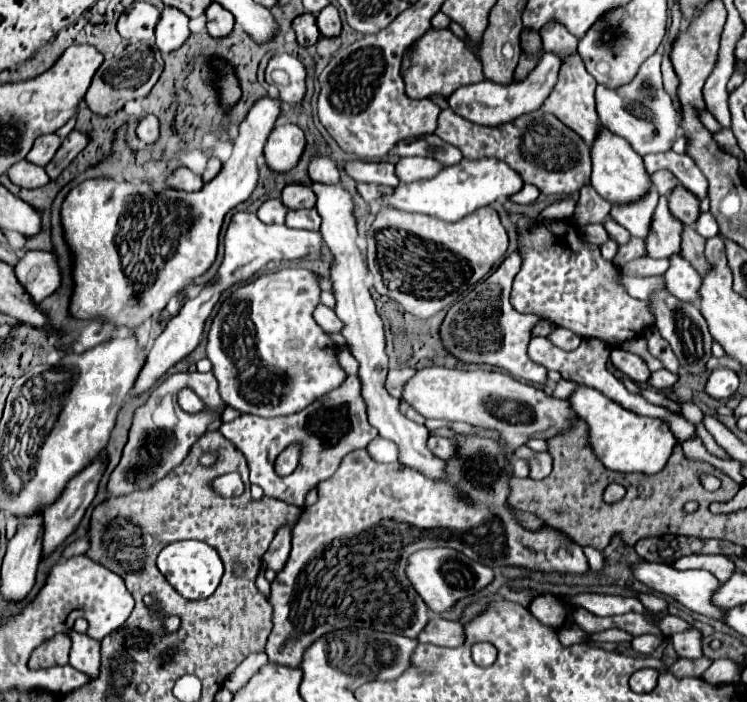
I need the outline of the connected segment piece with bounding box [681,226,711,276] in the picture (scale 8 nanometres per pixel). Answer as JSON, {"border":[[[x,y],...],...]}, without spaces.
{"border":[[[685,226],[681,256],[685,256],[685,260],[691,262],[691,266],[699,272],[699,276],[705,276],[711,268],[709,260],[705,260],[705,238],[701,238],[691,226]]]}

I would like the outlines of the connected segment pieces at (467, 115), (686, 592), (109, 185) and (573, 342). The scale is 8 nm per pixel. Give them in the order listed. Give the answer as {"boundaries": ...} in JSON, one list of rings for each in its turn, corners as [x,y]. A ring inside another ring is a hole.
{"boundaries":[[[[545,52],[543,58],[539,60],[539,64],[535,66],[535,70],[531,70],[531,74],[525,80],[507,84],[507,86],[495,84],[491,80],[483,80],[479,84],[471,84],[471,86],[461,86],[457,92],[453,92],[453,96],[449,96],[447,102],[449,102],[451,110],[457,112],[459,116],[463,116],[465,120],[471,120],[481,126],[497,128],[501,124],[513,122],[517,116],[537,110],[543,104],[543,100],[549,96],[549,92],[553,90],[559,68],[561,68],[561,56],[555,52]]],[[[639,560],[631,566],[631,572],[633,572],[633,578],[639,580],[641,584],[649,586],[651,590],[655,592],[661,592],[665,596],[671,596],[675,598],[679,604],[687,606],[689,610],[693,612],[699,612],[699,614],[705,614],[709,618],[715,618],[715,620],[721,620],[721,614],[725,614],[725,610],[719,610],[719,608],[711,608],[709,604],[709,594],[713,594],[713,590],[717,588],[717,578],[707,572],[707,570],[677,570],[669,564],[657,564],[657,562],[647,562],[647,560]]],[[[261,98],[253,104],[247,118],[239,124],[239,136],[233,142],[231,158],[225,162],[221,172],[197,192],[177,192],[169,188],[161,188],[155,192],[147,182],[133,184],[97,178],[81,182],[67,194],[61,206],[61,220],[65,228],[65,240],[75,254],[75,290],[69,308],[75,318],[105,318],[107,322],[113,322],[123,328],[137,328],[151,314],[161,312],[169,298],[183,288],[185,280],[201,276],[213,264],[217,256],[219,232],[227,212],[233,210],[237,204],[245,202],[255,190],[259,178],[257,158],[263,154],[267,136],[275,126],[279,106],[279,100],[275,98]],[[119,266],[125,268],[131,280],[119,280]]],[[[553,330],[549,336],[547,336],[547,340],[551,342],[551,344],[555,344],[557,348],[563,348],[563,350],[573,350],[573,348],[577,348],[579,346],[579,336],[575,336],[573,332],[569,332],[569,330]]]]}

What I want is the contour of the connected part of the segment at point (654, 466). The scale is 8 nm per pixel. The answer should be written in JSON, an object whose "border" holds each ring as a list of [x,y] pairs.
{"border":[[[579,386],[567,400],[571,404],[571,410],[587,422],[589,446],[605,468],[615,472],[657,474],[665,466],[677,440],[673,438],[669,426],[663,420],[633,414],[617,402],[603,396],[599,390],[587,386]]]}

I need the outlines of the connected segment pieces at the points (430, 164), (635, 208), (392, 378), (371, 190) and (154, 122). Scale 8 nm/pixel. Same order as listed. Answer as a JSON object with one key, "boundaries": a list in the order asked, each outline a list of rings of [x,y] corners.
{"boundaries":[[[[399,158],[395,174],[399,182],[415,182],[421,178],[433,178],[441,170],[441,164],[433,158]]],[[[651,190],[649,196],[645,196],[645,200],[637,202],[637,204],[613,206],[611,218],[617,220],[623,228],[627,228],[633,236],[647,238],[651,216],[653,216],[653,210],[655,210],[655,196],[657,196],[657,192]]],[[[399,366],[395,370],[389,370],[387,380],[385,380],[385,390],[393,396],[393,398],[401,398],[401,388],[405,384],[405,380],[409,380],[409,376],[413,376],[413,368],[407,366]]],[[[357,184],[357,192],[361,194],[361,198],[365,202],[375,202],[379,196],[389,194],[391,188],[389,186],[379,186],[379,184]]],[[[145,116],[139,126],[137,126],[137,136],[141,142],[145,144],[155,144],[159,140],[159,132],[161,132],[161,126],[159,126],[159,120],[155,116]]]]}

